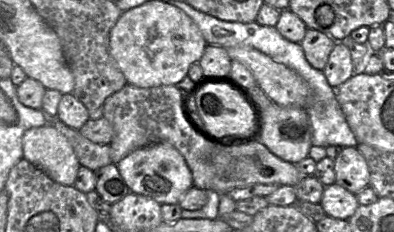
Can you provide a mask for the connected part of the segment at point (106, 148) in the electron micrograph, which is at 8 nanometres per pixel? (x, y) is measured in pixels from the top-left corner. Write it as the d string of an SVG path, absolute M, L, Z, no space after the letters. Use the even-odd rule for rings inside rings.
M59 119L48 124L54 126L69 141L81 166L97 171L113 163L109 144L93 143L82 136L78 130L65 125Z

